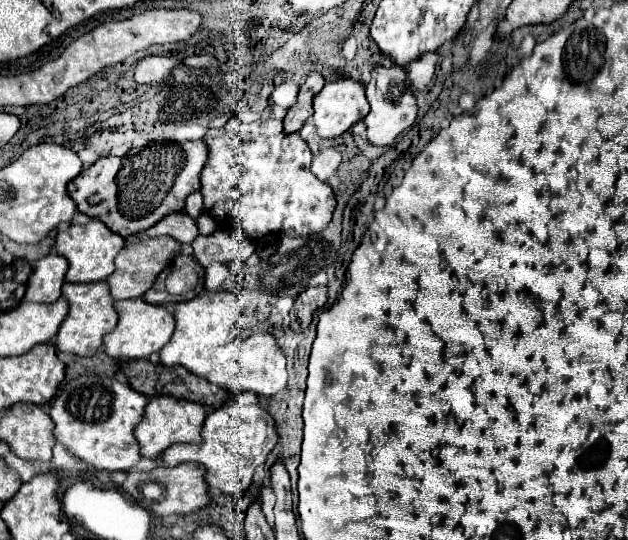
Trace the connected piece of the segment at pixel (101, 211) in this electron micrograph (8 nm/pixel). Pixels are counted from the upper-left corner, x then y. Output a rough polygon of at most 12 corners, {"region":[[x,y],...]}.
{"region":[[204,141],[100,157],[68,183],[122,237],[182,211]]}

